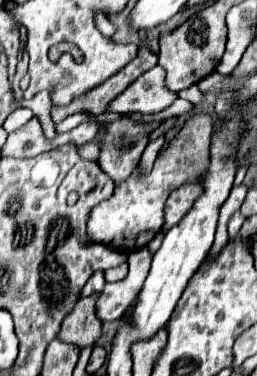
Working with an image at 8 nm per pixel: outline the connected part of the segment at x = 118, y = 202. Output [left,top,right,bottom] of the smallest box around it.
[86,113,212,255]

